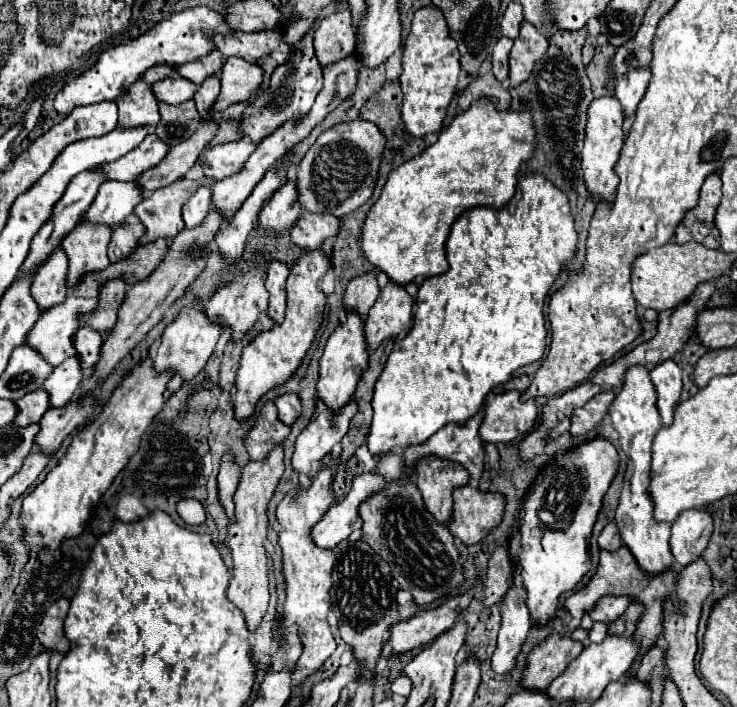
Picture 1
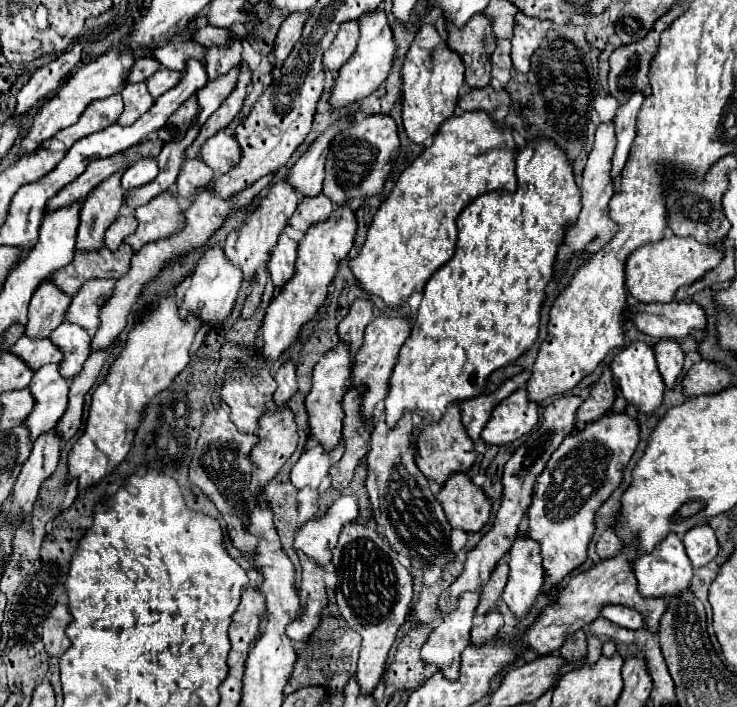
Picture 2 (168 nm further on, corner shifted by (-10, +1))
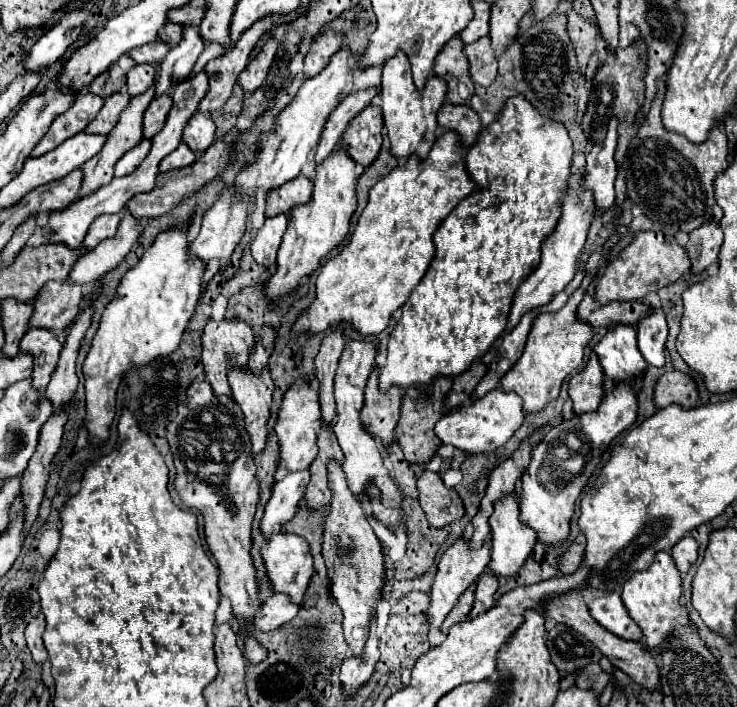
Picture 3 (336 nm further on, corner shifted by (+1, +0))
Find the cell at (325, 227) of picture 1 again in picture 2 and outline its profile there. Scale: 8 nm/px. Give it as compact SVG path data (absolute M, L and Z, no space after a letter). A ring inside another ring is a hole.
M319 193L319 197L305 197L297 205L297 211L293 213L289 225L301 233L307 233L309 227L313 227L321 221L327 221L327 217L331 217L331 213L333 213L333 203Z

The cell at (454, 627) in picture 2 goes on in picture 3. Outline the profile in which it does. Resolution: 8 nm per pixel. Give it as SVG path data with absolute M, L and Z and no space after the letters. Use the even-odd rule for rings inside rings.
M460 536L450 548L446 548L446 552L442 554L440 562L438 562L438 574L434 578L432 590L430 590L430 608L428 608L428 624L432 628L440 628L444 618L448 616L448 612L454 608L454 604L458 602L460 594L480 578L480 574L486 570L488 562L490 562L490 550L492 544L484 542L480 548L472 548L470 540L466 540L464 536Z

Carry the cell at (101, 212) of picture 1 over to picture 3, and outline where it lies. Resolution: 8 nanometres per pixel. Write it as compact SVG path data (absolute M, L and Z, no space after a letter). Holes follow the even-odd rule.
M144 138L138 146L134 146L132 150L128 150L128 152L116 162L116 166L114 166L114 176L128 176L128 174L132 174L132 172L140 166L140 162L148 156L150 146L152 146L152 142L150 142L148 138Z

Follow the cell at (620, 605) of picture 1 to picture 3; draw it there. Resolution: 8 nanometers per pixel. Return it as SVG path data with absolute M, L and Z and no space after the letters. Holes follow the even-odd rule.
M618 592L612 594L602 594L598 598L594 598L592 602L588 602L588 610L592 614L592 618L606 628L608 632L612 632L618 638L624 640L640 640L642 638L642 630L636 626L636 622L628 616L622 598Z

